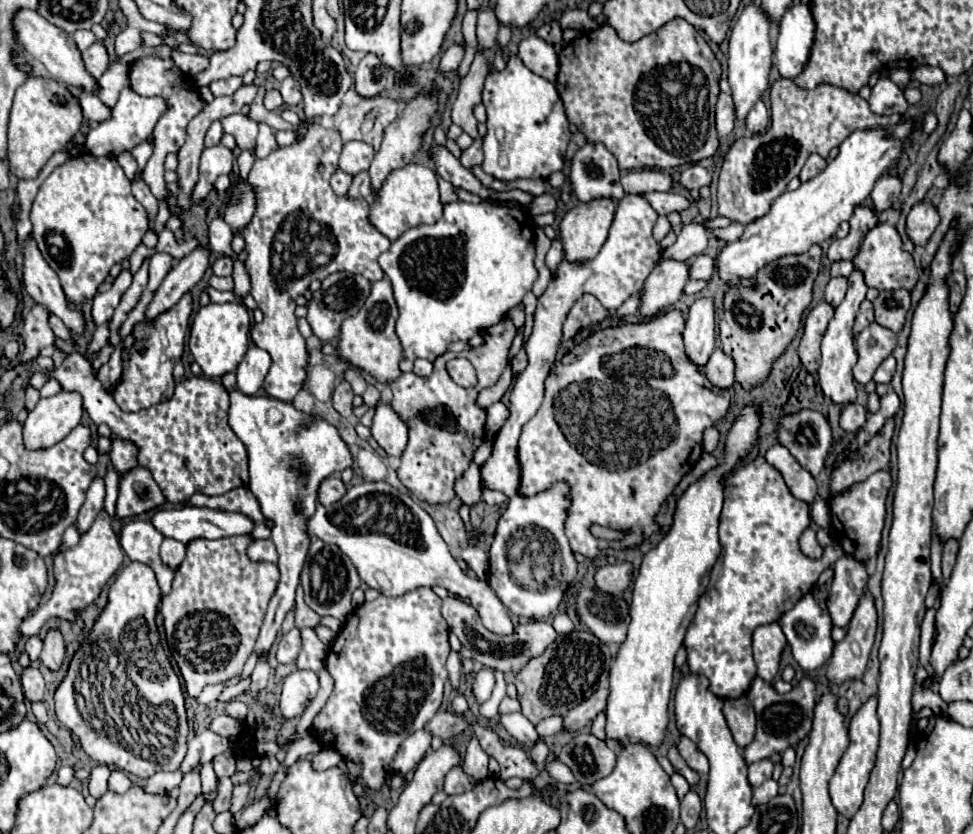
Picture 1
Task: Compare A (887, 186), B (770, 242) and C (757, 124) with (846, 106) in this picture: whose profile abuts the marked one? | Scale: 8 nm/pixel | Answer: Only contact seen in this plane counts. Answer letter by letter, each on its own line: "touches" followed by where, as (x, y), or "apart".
A: apart
B: touches (869, 129)
C: touches (767, 127)

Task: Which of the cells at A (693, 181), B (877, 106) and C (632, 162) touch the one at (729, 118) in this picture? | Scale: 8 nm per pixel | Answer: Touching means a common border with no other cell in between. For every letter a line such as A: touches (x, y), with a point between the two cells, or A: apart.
A: apart
B: apart
C: touches (714, 116)

